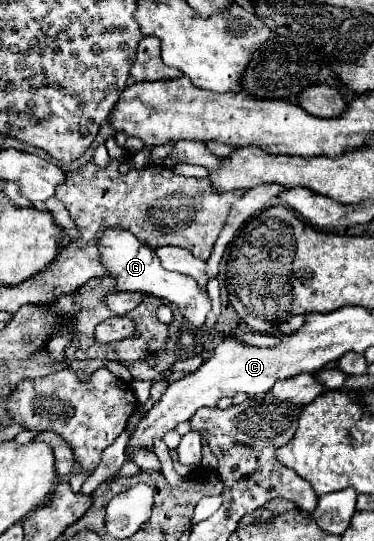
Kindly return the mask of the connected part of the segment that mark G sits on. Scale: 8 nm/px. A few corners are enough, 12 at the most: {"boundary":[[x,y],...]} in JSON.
{"boundary":[[121,227],[103,231],[99,261],[117,291],[175,303],[203,333],[211,311],[193,277],[163,269]]}

